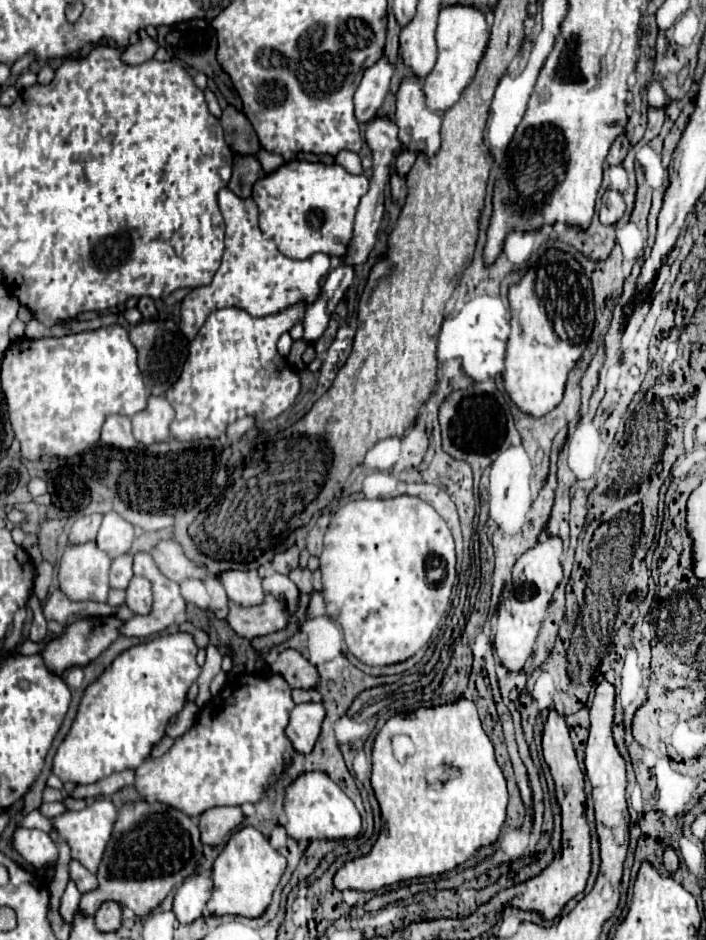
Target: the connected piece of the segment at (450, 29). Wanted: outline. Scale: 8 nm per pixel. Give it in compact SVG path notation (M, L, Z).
M448 6L442 8L436 28L436 46L438 46L438 62L434 70L426 76L422 90L426 94L426 108L446 112L456 104L462 90L472 82L478 62L484 56L488 44L488 22L482 12L472 6Z

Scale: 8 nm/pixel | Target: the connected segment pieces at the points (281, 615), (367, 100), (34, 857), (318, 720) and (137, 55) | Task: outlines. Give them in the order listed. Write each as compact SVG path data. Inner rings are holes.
M266 594L264 602L252 608L244 608L230 602L228 624L238 636L246 640L254 640L282 630L286 626L286 612L274 596Z
M380 58L372 68L368 68L362 76L362 82L354 94L354 114L360 124L368 124L376 118L384 96L390 90L390 78L394 68Z
M18 828L12 842L24 860L34 868L54 868L58 864L58 846L48 832Z
M308 702L308 704L296 704L296 708L290 712L290 724L286 726L286 736L294 744L294 750L308 754L322 732L326 710L322 704Z
M144 38L144 40L140 40L138 44L124 48L124 52L122 52L122 62L130 64L130 66L142 64L142 62L146 62L146 60L152 60L152 56L154 56L156 50L158 50L158 44L156 44L152 38Z

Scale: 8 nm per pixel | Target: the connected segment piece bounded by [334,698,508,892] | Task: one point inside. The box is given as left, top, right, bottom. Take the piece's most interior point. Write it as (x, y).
(425, 831)

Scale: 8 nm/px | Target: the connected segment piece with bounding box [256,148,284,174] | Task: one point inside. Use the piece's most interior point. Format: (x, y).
(270, 162)

